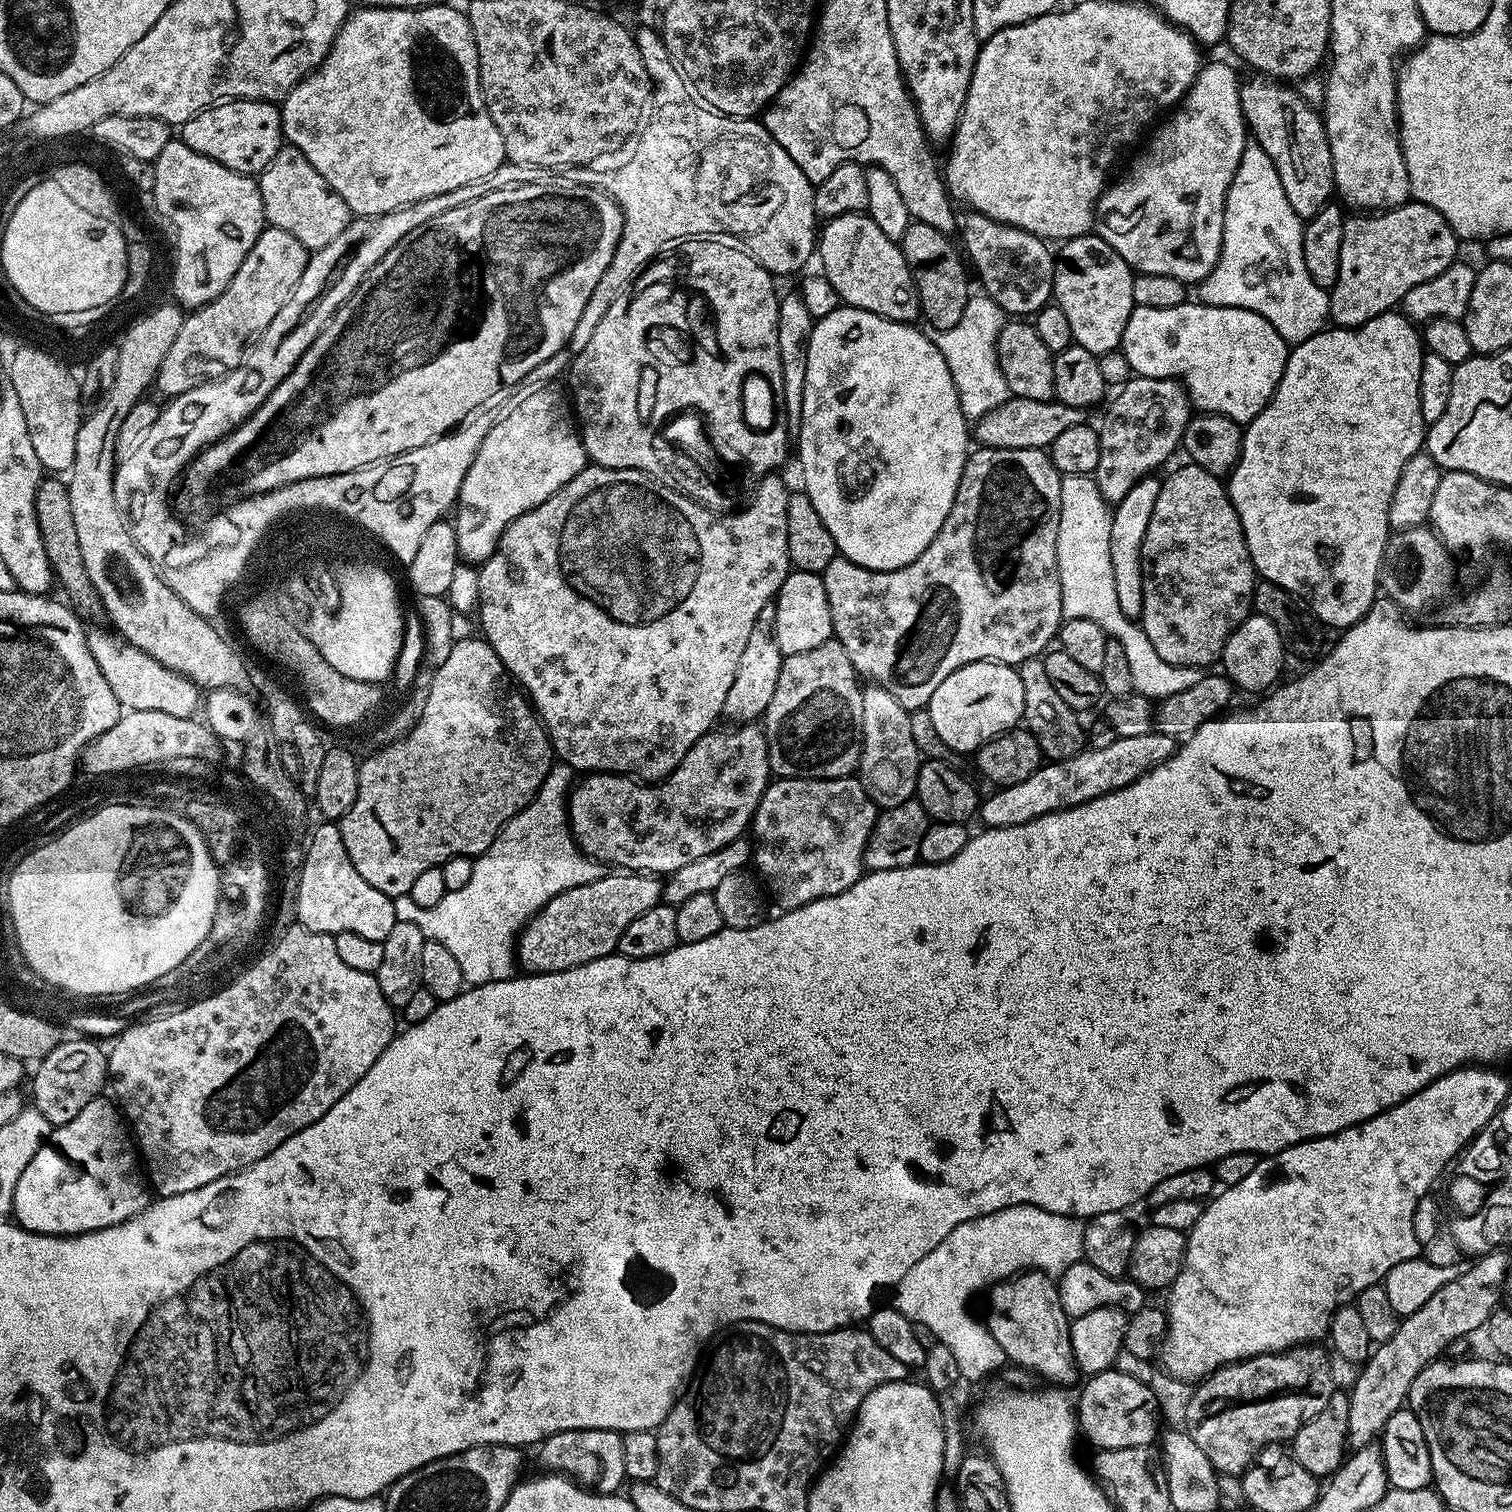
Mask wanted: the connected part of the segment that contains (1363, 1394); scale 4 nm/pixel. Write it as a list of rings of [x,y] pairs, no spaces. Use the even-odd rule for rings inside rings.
[[[1504,1250],[1487,1253],[1465,1275],[1442,1286],[1416,1313],[1401,1319],[1394,1338],[1375,1345],[1357,1373],[1348,1392],[1350,1422],[1347,1447],[1355,1450],[1373,1443],[1383,1433],[1390,1414],[1405,1407],[1414,1378],[1434,1360],[1439,1360],[1455,1340],[1468,1336],[1487,1325],[1501,1307],[1504,1283],[1508,1280],[1508,1256]]]

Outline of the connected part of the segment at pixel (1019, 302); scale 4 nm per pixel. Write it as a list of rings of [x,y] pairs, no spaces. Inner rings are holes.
[[[969,211],[967,215],[958,228],[959,243],[975,279],[977,276],[984,287],[983,295],[998,302],[1000,309],[1012,318],[1028,318],[1039,312],[1053,299],[1052,275],[1056,269],[1053,249],[1051,252],[1040,237],[986,218],[981,212]]]

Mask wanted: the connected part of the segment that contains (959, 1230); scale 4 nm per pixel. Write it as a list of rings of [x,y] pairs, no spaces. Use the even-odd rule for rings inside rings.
[[[1033,1204],[1010,1206],[994,1214],[962,1222],[962,1226],[954,1226],[954,1230],[950,1230],[950,1234],[946,1234],[946,1238],[942,1238],[942,1242],[938,1242],[938,1246],[930,1250],[926,1258],[922,1258],[922,1262],[914,1262],[914,1266],[910,1266],[906,1278],[902,1278],[902,1282],[894,1289],[894,1306],[899,1312],[906,1314],[906,1318],[910,1318],[913,1324],[930,1326],[937,1341],[950,1346],[950,1350],[958,1358],[958,1370],[965,1381],[980,1380],[1006,1364],[1006,1357],[988,1324],[972,1313],[971,1300],[980,1291],[983,1293],[993,1285],[1013,1279],[1022,1272],[1035,1270],[1060,1278],[1070,1266],[1084,1260],[1084,1225],[1085,1221],[1079,1216],[1054,1214]]]

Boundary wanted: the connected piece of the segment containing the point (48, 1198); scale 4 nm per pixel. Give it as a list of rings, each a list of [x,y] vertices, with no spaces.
[[[101,1094],[86,1102],[70,1122],[53,1127],[48,1141],[40,1147],[38,1154],[34,1154],[30,1166],[26,1166],[18,1190],[14,1190],[12,1210],[15,1223],[31,1232],[47,1236],[81,1236],[118,1226],[134,1218],[149,1203],[150,1188],[126,1121],[115,1103]]]

